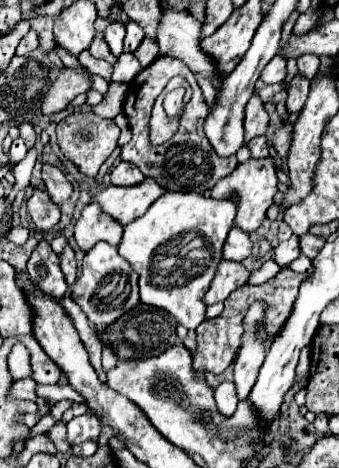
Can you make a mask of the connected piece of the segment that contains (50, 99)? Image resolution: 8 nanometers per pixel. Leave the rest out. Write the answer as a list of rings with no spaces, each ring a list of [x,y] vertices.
[[[65,67],[61,75],[49,85],[43,103],[41,113],[53,115],[63,111],[79,93],[87,93],[91,89],[91,73],[87,69],[71,69]]]

